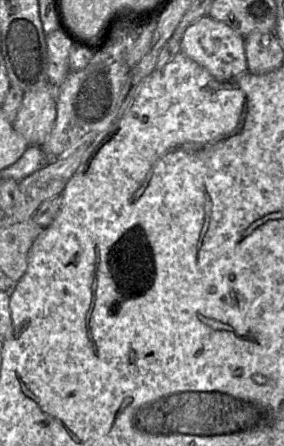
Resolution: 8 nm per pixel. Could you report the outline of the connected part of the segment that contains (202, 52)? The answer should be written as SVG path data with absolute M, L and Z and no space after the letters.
M204 16L189 26L180 40L181 53L206 69L214 78L227 81L248 71L244 38L230 26Z

